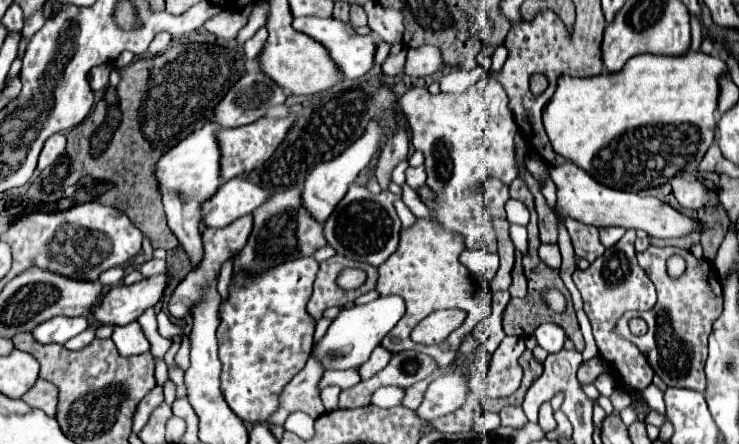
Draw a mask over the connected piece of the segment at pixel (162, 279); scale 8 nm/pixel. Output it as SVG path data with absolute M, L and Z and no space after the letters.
M169 274L151 276L133 286L113 286L107 294L103 294L101 302L89 318L97 324L107 326L123 326L137 320L147 308L155 306L161 298L161 292L169 284Z

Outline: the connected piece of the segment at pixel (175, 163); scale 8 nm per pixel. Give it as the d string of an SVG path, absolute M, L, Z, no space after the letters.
M205 124L201 130L189 134L181 142L177 142L171 150L167 150L161 160L155 166L155 178L157 186L163 198L165 216L169 222L169 228L177 236L181 248L187 252L193 268L197 268L203 260L203 244L201 244L201 232L199 232L199 204L211 198L217 192L217 186L221 186L219 180L219 146L217 146L217 130L221 130L215 124Z

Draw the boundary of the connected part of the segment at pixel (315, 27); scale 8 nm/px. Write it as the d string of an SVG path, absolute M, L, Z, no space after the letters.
M301 16L293 20L293 28L307 34L309 38L323 44L329 52L329 58L337 64L337 68L343 72L343 78L359 78L367 74L373 68L373 52L375 52L375 40L371 36L359 36L355 34L347 24L335 20L335 18L313 18L313 16Z

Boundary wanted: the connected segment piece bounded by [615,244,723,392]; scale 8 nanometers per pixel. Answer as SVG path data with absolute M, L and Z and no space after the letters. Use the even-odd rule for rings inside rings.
M649 246L645 252L637 254L639 266L647 272L651 282L657 290L657 304L653 310L647 312L625 312L619 320L615 330L633 342L653 366L653 372L667 384L677 388L689 388L703 392L705 390L705 360L707 360L707 338L711 334L713 322L721 316L723 310L723 294L721 282L715 266L705 258L695 258L685 248L675 246ZM671 254L681 254L687 260L687 270L681 278L669 278L665 262ZM639 316L647 322L649 332L645 336L633 336L629 332L627 322Z

